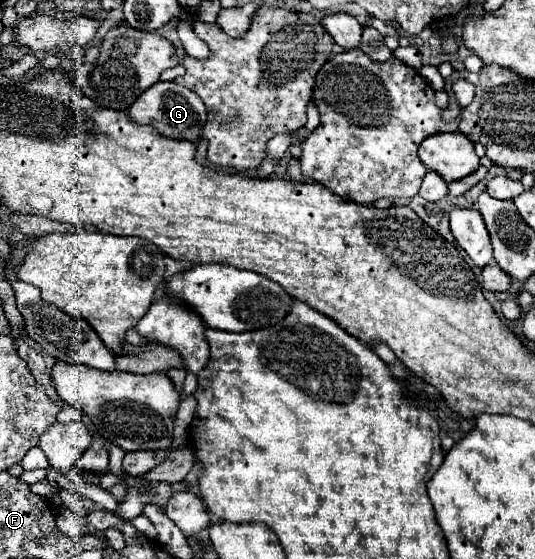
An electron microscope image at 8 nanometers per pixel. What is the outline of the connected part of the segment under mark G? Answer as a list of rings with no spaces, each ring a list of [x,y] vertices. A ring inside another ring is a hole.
[[[159,81],[153,87],[149,87],[149,91],[145,91],[145,95],[141,95],[141,99],[133,103],[133,107],[129,107],[127,115],[131,121],[139,125],[153,125],[153,129],[157,129],[161,135],[169,139],[189,141],[189,143],[197,143],[201,139],[203,127],[207,123],[207,109],[203,101],[191,89],[175,81],[171,83]]]

